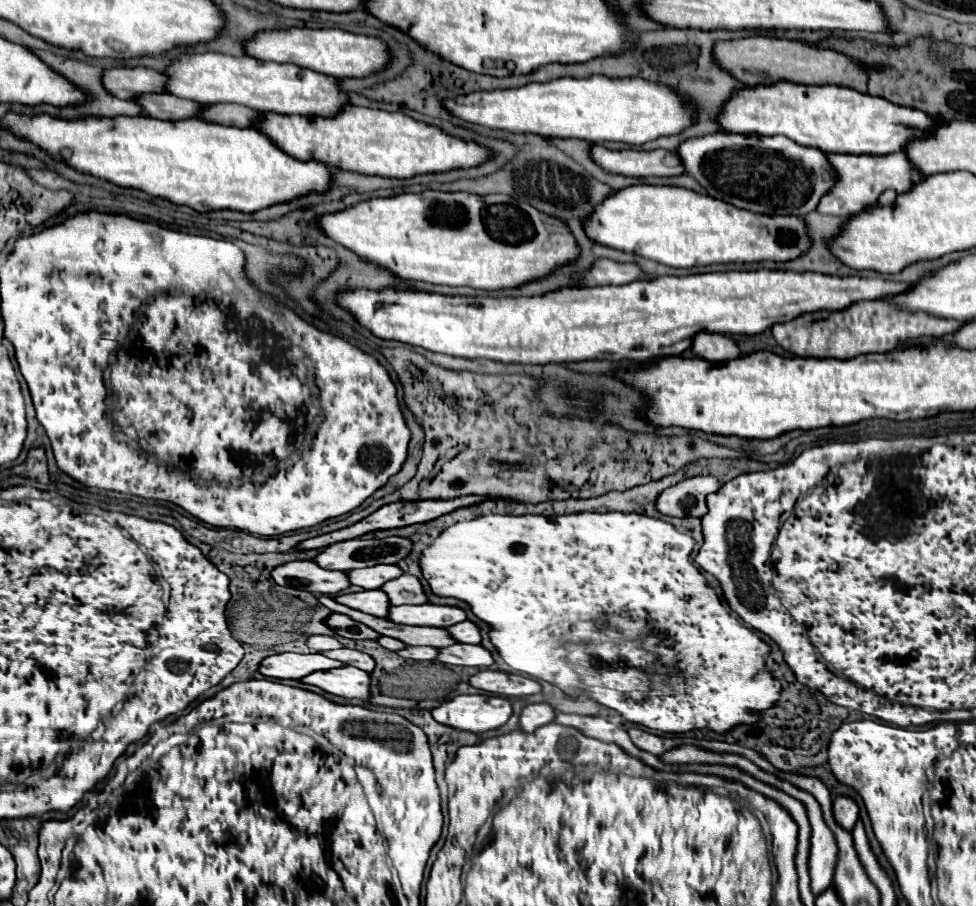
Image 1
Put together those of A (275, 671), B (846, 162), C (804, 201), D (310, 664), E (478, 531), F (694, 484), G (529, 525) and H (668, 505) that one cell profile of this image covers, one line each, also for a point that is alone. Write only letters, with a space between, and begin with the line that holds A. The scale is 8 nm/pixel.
A D
B
C
E G
F H

